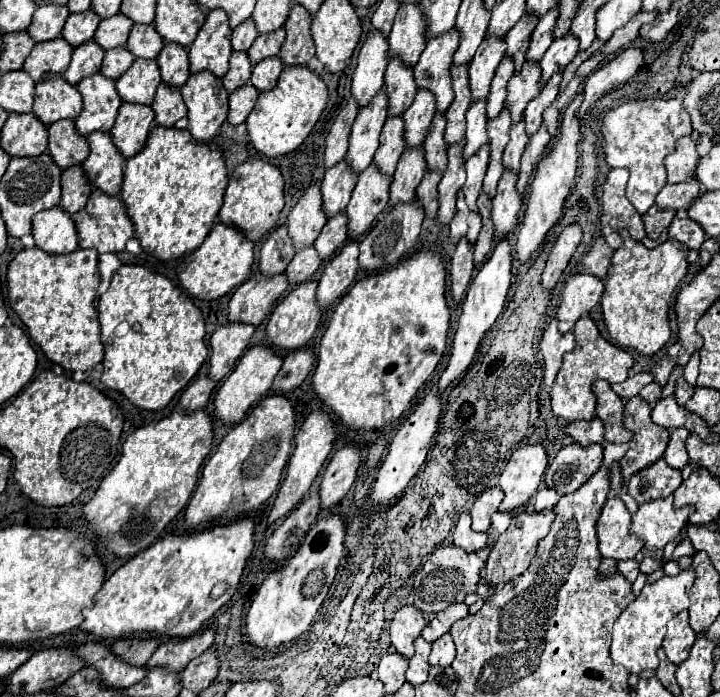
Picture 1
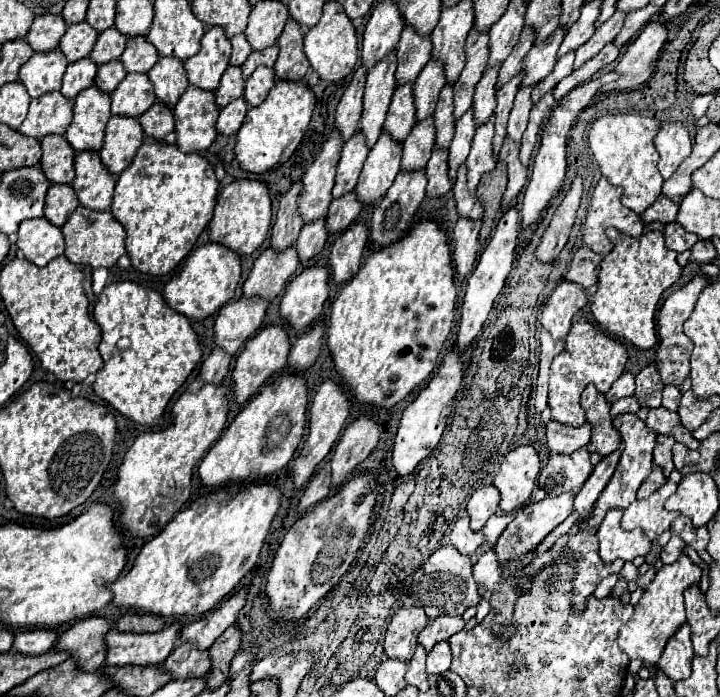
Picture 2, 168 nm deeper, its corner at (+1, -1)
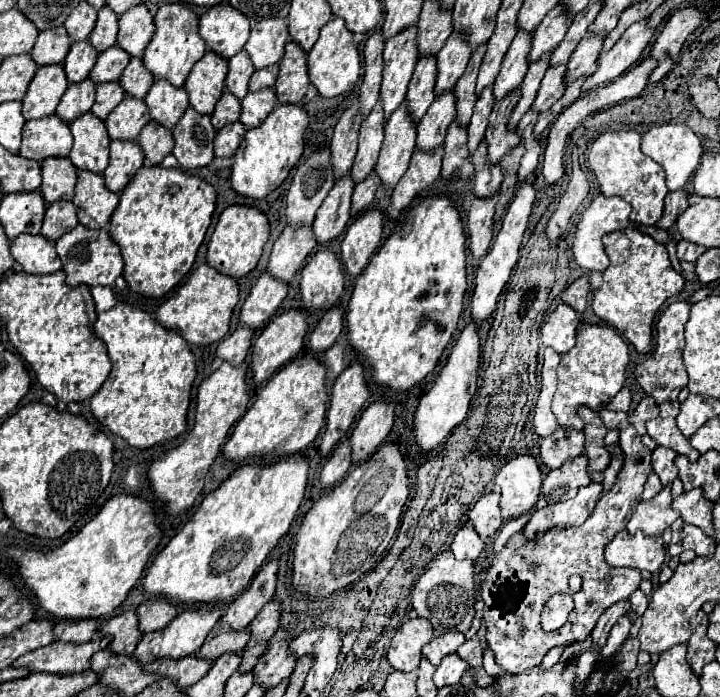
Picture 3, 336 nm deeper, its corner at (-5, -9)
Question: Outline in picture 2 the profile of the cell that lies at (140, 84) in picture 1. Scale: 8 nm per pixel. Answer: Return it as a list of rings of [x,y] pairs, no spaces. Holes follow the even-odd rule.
[[[128,73],[110,99],[110,113],[124,117],[140,117],[156,101],[152,83],[144,73]]]

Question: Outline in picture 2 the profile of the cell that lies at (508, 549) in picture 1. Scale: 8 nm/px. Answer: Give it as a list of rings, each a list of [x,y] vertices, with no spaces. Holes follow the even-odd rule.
[[[564,493],[558,497],[546,497],[538,503],[528,503],[526,507],[516,511],[516,517],[502,531],[502,535],[498,537],[498,543],[496,543],[496,553],[498,553],[500,563],[504,563],[512,557],[522,557],[524,553],[532,551],[554,527],[558,527],[572,513],[572,505],[574,505],[574,493]]]

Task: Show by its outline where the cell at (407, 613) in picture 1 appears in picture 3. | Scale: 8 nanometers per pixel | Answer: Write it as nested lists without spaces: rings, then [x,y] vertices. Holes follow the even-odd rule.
[[[408,619],[392,637],[388,647],[388,663],[396,671],[410,673],[420,665],[422,645],[434,637],[432,623],[426,619]]]

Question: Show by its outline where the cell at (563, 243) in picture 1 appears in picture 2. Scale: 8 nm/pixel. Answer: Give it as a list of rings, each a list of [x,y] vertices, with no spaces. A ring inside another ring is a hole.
[[[576,175],[576,179],[570,185],[570,191],[566,193],[564,201],[558,205],[550,225],[546,227],[546,231],[538,243],[536,257],[540,261],[544,261],[544,263],[554,261],[558,257],[558,253],[562,251],[562,247],[566,245],[574,219],[576,219],[576,209],[578,209],[580,197],[582,197],[582,177]]]

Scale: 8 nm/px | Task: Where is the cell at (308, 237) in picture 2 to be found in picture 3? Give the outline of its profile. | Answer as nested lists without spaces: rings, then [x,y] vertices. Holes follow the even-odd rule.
[[[350,175],[338,181],[316,211],[316,219],[312,223],[312,233],[316,237],[316,243],[324,245],[332,239],[336,239],[342,229],[346,227],[350,219],[350,197],[352,197],[354,183],[350,181]]]

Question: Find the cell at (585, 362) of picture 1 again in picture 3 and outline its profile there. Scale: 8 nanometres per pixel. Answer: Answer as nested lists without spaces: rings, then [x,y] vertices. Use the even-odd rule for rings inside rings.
[[[584,323],[578,327],[576,339],[576,345],[562,355],[558,365],[558,389],[552,399],[552,413],[562,427],[582,431],[584,421],[578,415],[578,407],[586,405],[594,411],[602,411],[610,399],[614,399],[624,385],[624,371],[630,361],[630,353],[624,339],[612,327]]]

